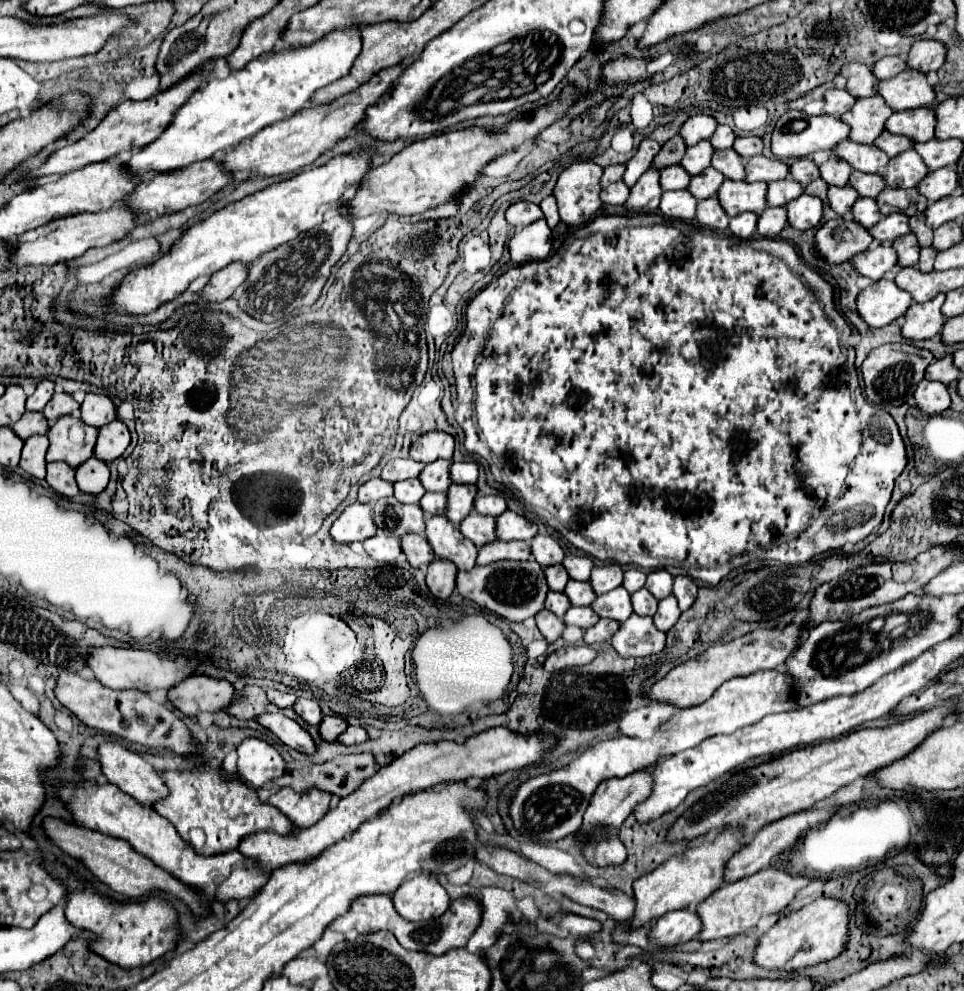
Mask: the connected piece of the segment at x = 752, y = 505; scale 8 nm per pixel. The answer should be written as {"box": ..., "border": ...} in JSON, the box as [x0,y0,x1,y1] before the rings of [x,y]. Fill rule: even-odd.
{"box":[452,216,908,586],"border":[[[598,216],[596,220],[586,224],[582,228],[582,232],[584,232],[582,238],[572,240],[568,244],[568,248],[562,252],[560,262],[556,262],[554,266],[550,266],[550,260],[526,262],[522,266],[516,266],[516,268],[508,270],[506,274],[502,274],[500,278],[496,278],[492,284],[488,284],[468,304],[464,334],[452,350],[452,364],[454,364],[456,390],[458,390],[456,422],[464,430],[464,448],[468,452],[474,452],[474,454],[486,458],[490,468],[492,468],[492,474],[498,482],[504,482],[504,474],[506,474],[508,482],[512,484],[514,490],[520,492],[520,496],[526,500],[526,504],[550,512],[556,520],[560,520],[568,528],[576,528],[576,532],[580,532],[584,536],[584,540],[592,540],[596,544],[596,548],[612,548],[612,550],[620,550],[620,552],[632,552],[632,556],[652,556],[652,560],[668,560],[668,566],[680,566],[680,568],[688,570],[688,574],[692,578],[708,582],[712,586],[716,586],[732,570],[732,560],[744,560],[744,556],[756,556],[756,552],[764,552],[764,556],[760,556],[760,560],[778,560],[786,566],[796,566],[796,564],[802,564],[802,562],[810,560],[814,554],[820,554],[824,550],[836,550],[848,542],[856,544],[856,542],[868,538],[882,524],[884,510],[886,510],[890,496],[892,496],[894,480],[904,470],[908,456],[906,456],[906,446],[904,446],[904,440],[898,432],[894,418],[884,408],[876,408],[874,404],[866,402],[862,396],[862,390],[858,384],[858,372],[856,367],[854,368],[855,349],[845,345],[852,334],[852,328],[835,307],[834,288],[826,280],[822,280],[822,276],[816,270],[806,266],[804,260],[798,256],[798,250],[784,240],[760,238],[760,250],[758,250],[754,246],[754,240],[740,240],[740,238],[724,236],[724,234],[722,236],[716,234],[716,238],[708,238],[700,230],[694,230],[694,226],[688,226],[686,222],[668,220],[668,224],[632,226],[632,224],[628,224],[628,216],[626,216],[626,224],[624,224],[624,216]]]}

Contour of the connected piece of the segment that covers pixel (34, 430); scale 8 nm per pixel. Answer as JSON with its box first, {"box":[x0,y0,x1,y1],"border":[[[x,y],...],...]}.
{"box":[12,412,48,440],"border":[[[24,412],[24,416],[12,426],[12,430],[22,440],[26,440],[28,436],[34,436],[34,434],[46,434],[48,420],[44,418],[42,412]]]}

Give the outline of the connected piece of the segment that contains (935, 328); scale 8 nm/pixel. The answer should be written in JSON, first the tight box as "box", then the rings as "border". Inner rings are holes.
{"box":[902,294,946,340],"border":[[[938,294],[936,298],[924,302],[924,304],[912,304],[906,312],[906,322],[902,326],[902,334],[906,338],[912,338],[912,340],[924,340],[924,338],[932,338],[936,336],[946,318],[942,314],[942,304],[946,300],[946,294]]]}

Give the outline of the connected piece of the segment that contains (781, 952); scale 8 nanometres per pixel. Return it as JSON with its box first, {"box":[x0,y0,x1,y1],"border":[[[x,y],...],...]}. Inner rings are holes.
{"box":[754,898,848,970],"border":[[[820,898],[802,910],[780,918],[760,940],[754,960],[766,968],[800,970],[838,956],[844,950],[848,934],[848,906],[840,900]]]}

